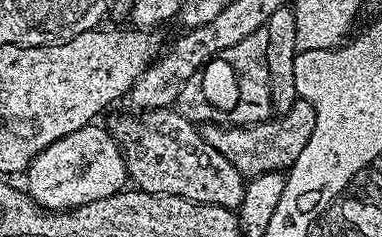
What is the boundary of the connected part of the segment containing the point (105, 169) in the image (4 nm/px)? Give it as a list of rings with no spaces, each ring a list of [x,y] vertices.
[[[91,125],[88,127],[81,127],[76,129],[76,133],[68,133],[68,137],[60,137],[60,141],[52,141],[52,145],[48,145],[48,149],[44,149],[35,159],[32,160],[29,167],[24,172],[25,190],[35,199],[36,202],[42,207],[47,207],[49,211],[67,211],[73,207],[80,205],[88,205],[88,201],[100,201],[100,197],[112,197],[116,192],[123,190],[127,186],[128,176],[126,173],[126,159],[122,155],[121,149],[118,147],[117,141],[114,136],[110,134],[105,126],[98,127],[99,125]]]

